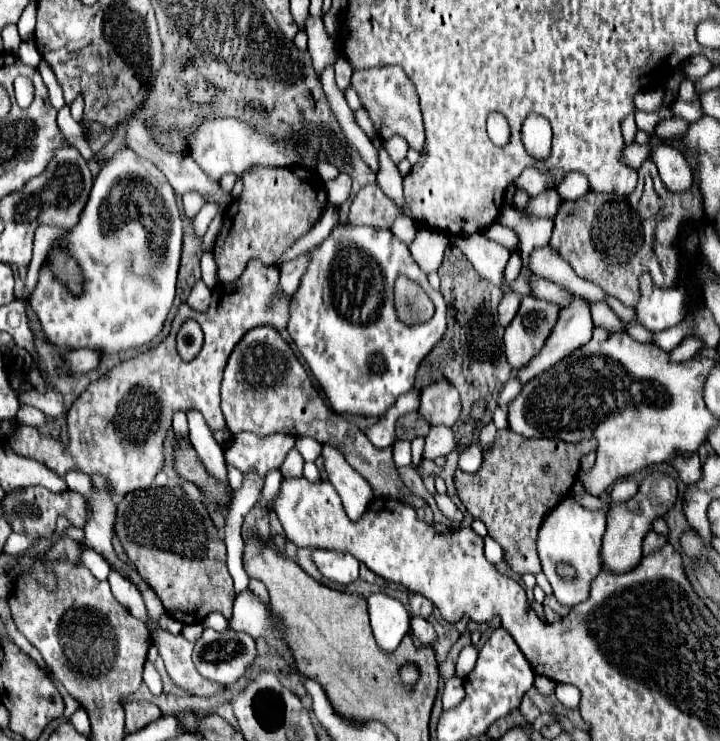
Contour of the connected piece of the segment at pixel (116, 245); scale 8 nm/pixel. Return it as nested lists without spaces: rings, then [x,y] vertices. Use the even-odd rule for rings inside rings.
[[[118,150],[96,176],[78,226],[74,226],[70,234],[66,234],[66,238],[58,242],[58,246],[50,248],[58,248],[60,252],[70,254],[76,260],[84,276],[82,292],[70,294],[70,290],[66,290],[62,282],[58,282],[58,276],[50,270],[50,266],[46,266],[46,260],[40,266],[38,284],[30,294],[30,306],[38,314],[48,342],[58,348],[88,348],[102,356],[120,354],[150,344],[162,332],[176,296],[182,234],[182,214],[176,204],[176,194],[166,176],[150,162],[144,162],[144,158],[136,156],[132,150]]]

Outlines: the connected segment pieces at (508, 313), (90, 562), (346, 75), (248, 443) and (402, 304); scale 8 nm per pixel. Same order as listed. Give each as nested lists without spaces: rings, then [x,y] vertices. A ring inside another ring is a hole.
[[[506,292],[502,302],[498,304],[498,322],[502,322],[502,326],[508,326],[514,318],[514,314],[518,312],[520,306],[520,298],[514,292]]]
[[[84,550],[80,558],[82,566],[86,566],[98,580],[106,580],[106,576],[110,572],[110,566],[99,554],[94,550]]]
[[[344,56],[338,58],[338,62],[334,64],[334,70],[336,70],[336,84],[342,92],[346,92],[346,88],[350,86],[350,76],[352,76],[352,68],[350,64],[346,62]]]
[[[242,432],[232,438],[226,446],[226,462],[238,468],[242,474],[254,470],[262,480],[270,470],[278,470],[286,454],[294,448],[296,438],[290,434],[272,434],[266,438],[256,438],[256,434]]]
[[[400,276],[396,280],[394,287],[394,303],[397,316],[403,322],[403,316],[410,319],[414,317],[414,310],[425,310],[425,315],[431,315],[431,309],[434,305],[422,288],[414,282],[411,282],[405,276]]]

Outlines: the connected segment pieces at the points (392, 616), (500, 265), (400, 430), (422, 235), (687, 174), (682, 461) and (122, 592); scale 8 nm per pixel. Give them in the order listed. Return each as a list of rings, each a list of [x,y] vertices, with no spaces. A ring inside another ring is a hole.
[[[370,594],[367,597],[370,624],[380,648],[392,652],[408,632],[410,616],[397,599],[388,594]]]
[[[478,232],[467,236],[456,236],[453,241],[482,278],[494,282],[494,286],[498,288],[504,286],[504,268],[510,258],[508,248],[496,244],[494,240]]]
[[[410,412],[410,414],[404,414],[398,418],[396,436],[404,438],[404,440],[412,440],[416,436],[426,436],[428,428],[430,428],[430,424],[418,412]]]
[[[420,228],[416,240],[410,244],[410,252],[418,266],[430,274],[436,272],[442,264],[444,248],[448,246],[448,236],[430,228]]]
[[[658,146],[654,150],[652,160],[658,166],[658,172],[670,192],[682,192],[690,188],[692,170],[678,150],[672,150],[668,146]]]
[[[698,452],[690,454],[690,458],[674,458],[674,462],[668,462],[668,464],[678,472],[684,484],[694,484],[702,476],[702,464],[698,458]]]
[[[111,571],[107,580],[116,600],[124,605],[125,608],[128,608],[133,616],[142,620],[150,628],[148,626],[147,610],[137,588],[116,571]]]

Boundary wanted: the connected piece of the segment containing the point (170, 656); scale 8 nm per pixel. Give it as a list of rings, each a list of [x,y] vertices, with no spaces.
[[[158,630],[156,646],[172,682],[178,688],[186,690],[190,696],[208,698],[226,690],[226,686],[210,682],[198,674],[196,666],[192,664],[194,644],[188,642],[182,634],[172,635],[165,630]]]

